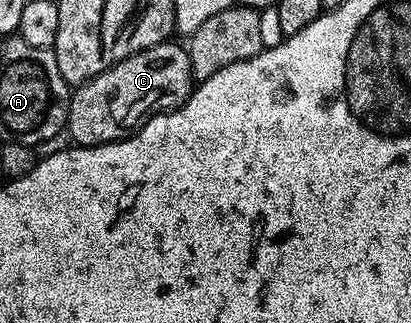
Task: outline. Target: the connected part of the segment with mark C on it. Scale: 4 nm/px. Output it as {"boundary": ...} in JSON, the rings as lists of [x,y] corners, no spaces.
{"boundary":[[[166,40],[158,46],[135,52],[88,82],[80,83],[72,91],[65,125],[70,139],[79,146],[117,142],[128,138],[146,118],[176,110],[194,89],[188,49],[184,45],[176,46],[173,40]]]}

